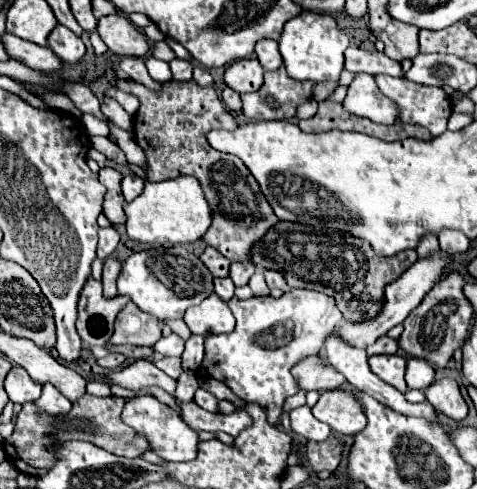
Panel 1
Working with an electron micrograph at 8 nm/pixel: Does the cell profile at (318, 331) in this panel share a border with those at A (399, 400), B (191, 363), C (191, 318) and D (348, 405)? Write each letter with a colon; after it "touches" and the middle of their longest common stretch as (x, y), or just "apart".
A: touches (325, 340)
B: touches (203, 356)
C: touches (234, 323)
D: apart

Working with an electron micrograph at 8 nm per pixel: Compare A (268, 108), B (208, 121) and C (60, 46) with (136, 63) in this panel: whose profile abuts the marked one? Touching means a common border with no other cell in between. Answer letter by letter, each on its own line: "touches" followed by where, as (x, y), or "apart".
A: apart
B: touches (145, 85)
C: apart

